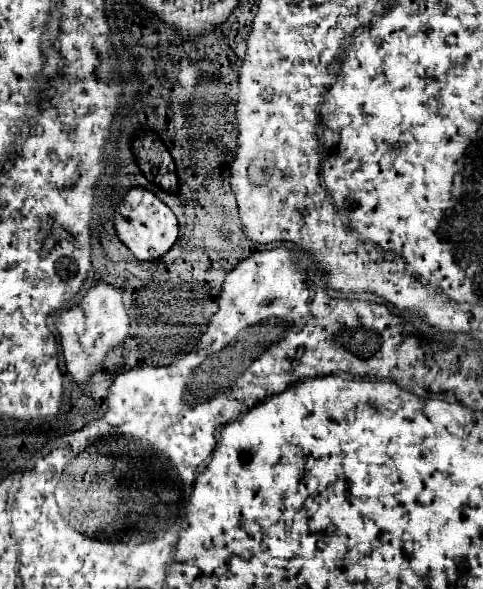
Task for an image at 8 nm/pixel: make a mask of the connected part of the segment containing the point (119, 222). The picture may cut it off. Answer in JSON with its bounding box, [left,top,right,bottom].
[116,188,178,260]

